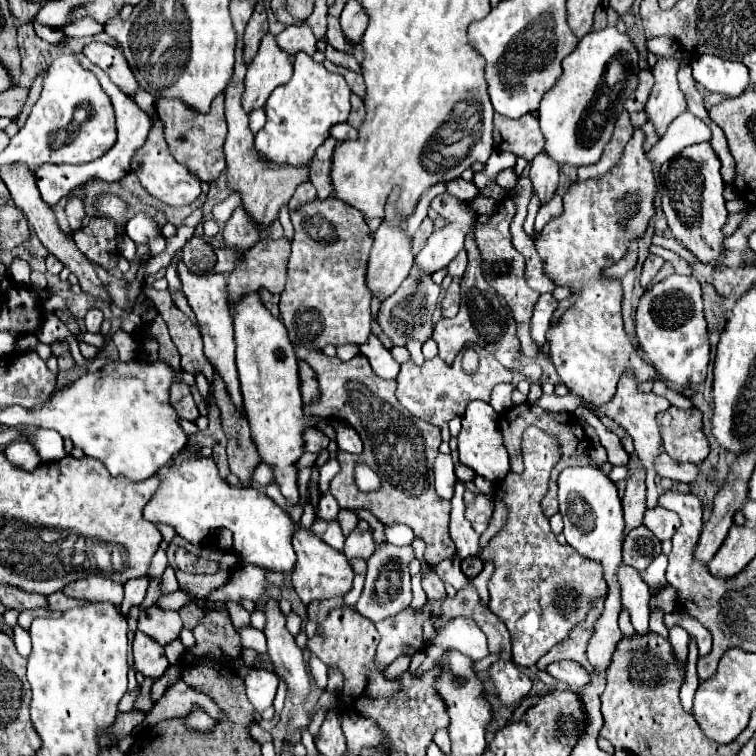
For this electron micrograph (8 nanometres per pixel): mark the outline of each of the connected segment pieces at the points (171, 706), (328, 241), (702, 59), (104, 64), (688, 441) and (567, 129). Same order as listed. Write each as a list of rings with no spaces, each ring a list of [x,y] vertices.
[[[178,680],[176,684],[172,684],[172,686],[164,692],[164,696],[162,696],[162,698],[154,704],[154,708],[146,714],[144,726],[156,726],[156,724],[162,722],[162,720],[176,718],[176,716],[186,716],[186,714],[190,714],[196,706],[202,708],[204,712],[208,712],[208,714],[210,714],[214,720],[218,720],[218,722],[228,720],[228,716],[218,708],[218,704],[216,704],[210,696],[206,696],[206,694],[202,694],[202,692],[198,692],[198,690],[194,690],[194,688],[190,688],[186,682]]]
[[[330,196],[326,200],[314,200],[314,204],[300,206],[290,214],[290,220],[294,224],[294,238],[288,258],[288,282],[280,294],[280,320],[288,330],[290,342],[310,350],[324,350],[328,344],[336,348],[344,344],[366,344],[372,322],[372,292],[366,286],[366,268],[374,234],[368,228],[362,212]]]
[[[694,56],[692,76],[708,92],[720,92],[724,96],[738,96],[750,86],[750,72],[742,62],[732,62],[720,56]]]
[[[90,42],[84,46],[84,56],[92,64],[102,68],[124,94],[134,96],[138,92],[140,84],[118,46],[110,46],[104,42]]]
[[[670,406],[664,416],[658,416],[658,422],[662,426],[662,446],[664,452],[678,460],[678,462],[692,462],[692,464],[700,464],[706,456],[708,456],[708,440],[702,432],[702,414],[696,408],[690,410],[680,410]]]
[[[610,26],[586,34],[576,50],[562,60],[562,68],[564,74],[560,82],[548,90],[538,108],[540,130],[546,138],[544,150],[558,164],[596,164],[612,138],[614,124],[624,110],[624,100],[628,100],[638,86],[638,50],[628,34]]]

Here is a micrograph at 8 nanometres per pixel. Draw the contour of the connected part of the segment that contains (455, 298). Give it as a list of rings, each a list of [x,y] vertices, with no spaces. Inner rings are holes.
[[[452,280],[450,288],[446,290],[446,296],[442,300],[442,316],[452,318],[458,314],[458,304],[460,304],[460,286],[458,280]]]

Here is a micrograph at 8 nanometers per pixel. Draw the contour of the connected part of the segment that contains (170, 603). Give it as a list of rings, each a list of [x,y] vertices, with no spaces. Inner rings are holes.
[[[172,592],[172,594],[166,594],[164,598],[158,600],[158,604],[164,604],[164,608],[174,608],[174,610],[180,610],[184,606],[184,602],[194,602],[192,598],[188,598],[184,592]]]

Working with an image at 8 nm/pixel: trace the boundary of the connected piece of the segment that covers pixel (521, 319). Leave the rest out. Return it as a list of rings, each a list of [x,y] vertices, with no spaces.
[[[506,196],[504,200],[498,202],[496,212],[490,216],[490,220],[482,226],[476,228],[476,242],[482,254],[482,270],[484,270],[484,278],[486,282],[498,290],[498,294],[506,300],[506,304],[510,306],[514,320],[518,324],[518,338],[522,342],[522,354],[526,358],[536,358],[540,354],[540,346],[532,340],[530,334],[530,320],[532,320],[532,312],[534,312],[534,304],[538,302],[540,294],[536,290],[532,290],[526,280],[524,280],[524,268],[526,268],[526,260],[524,256],[512,246],[510,240],[510,222],[516,214],[516,204],[512,200],[512,196]]]

